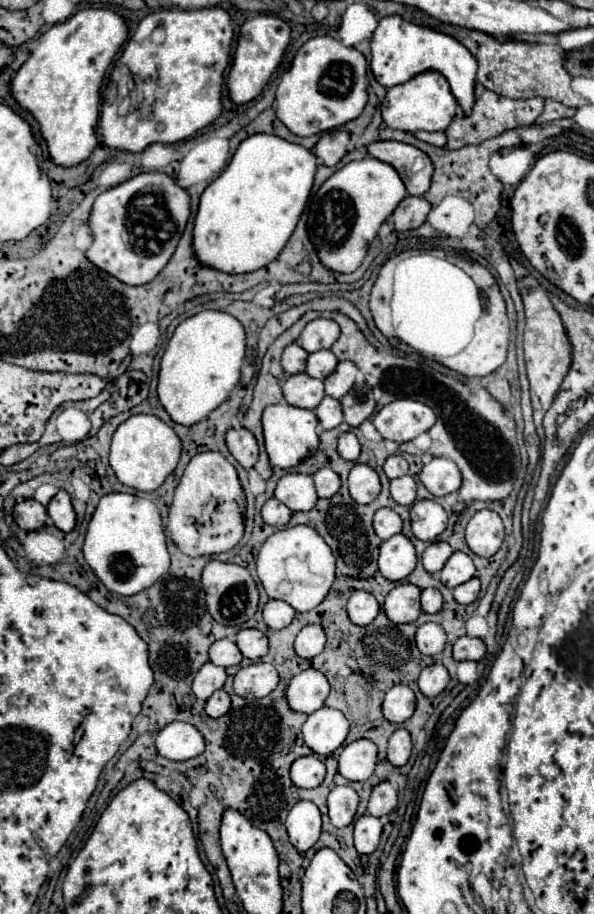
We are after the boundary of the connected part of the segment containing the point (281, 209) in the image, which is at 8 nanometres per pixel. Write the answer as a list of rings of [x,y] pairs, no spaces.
[[[265,133],[241,141],[227,169],[199,199],[191,245],[197,263],[229,275],[251,273],[271,263],[289,241],[305,209],[315,169],[315,155],[303,145]]]

